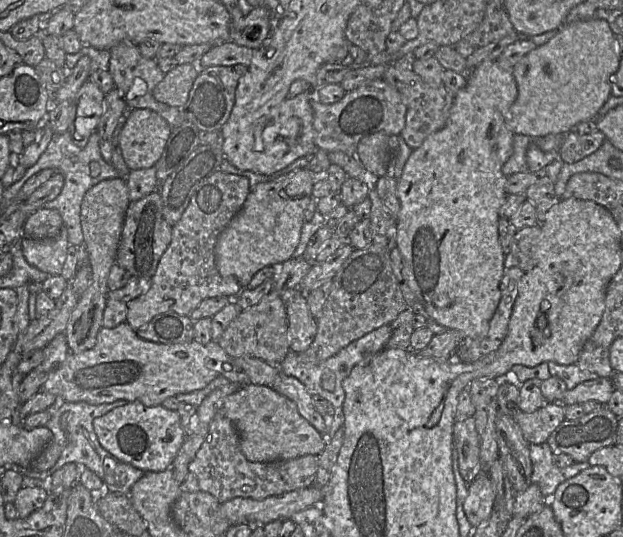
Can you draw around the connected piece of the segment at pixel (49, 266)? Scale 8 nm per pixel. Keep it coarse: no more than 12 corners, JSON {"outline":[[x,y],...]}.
{"outline":[[67,229],[50,239],[22,237],[29,265],[61,275],[69,247]]}

